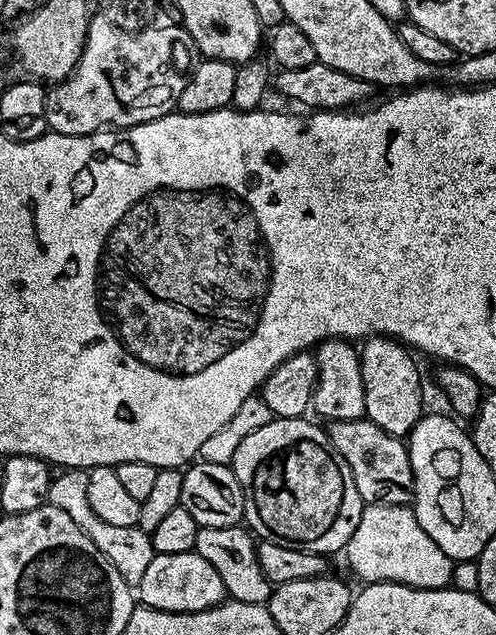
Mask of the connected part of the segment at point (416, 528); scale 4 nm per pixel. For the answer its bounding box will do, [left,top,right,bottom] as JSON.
[350,502,455,589]

